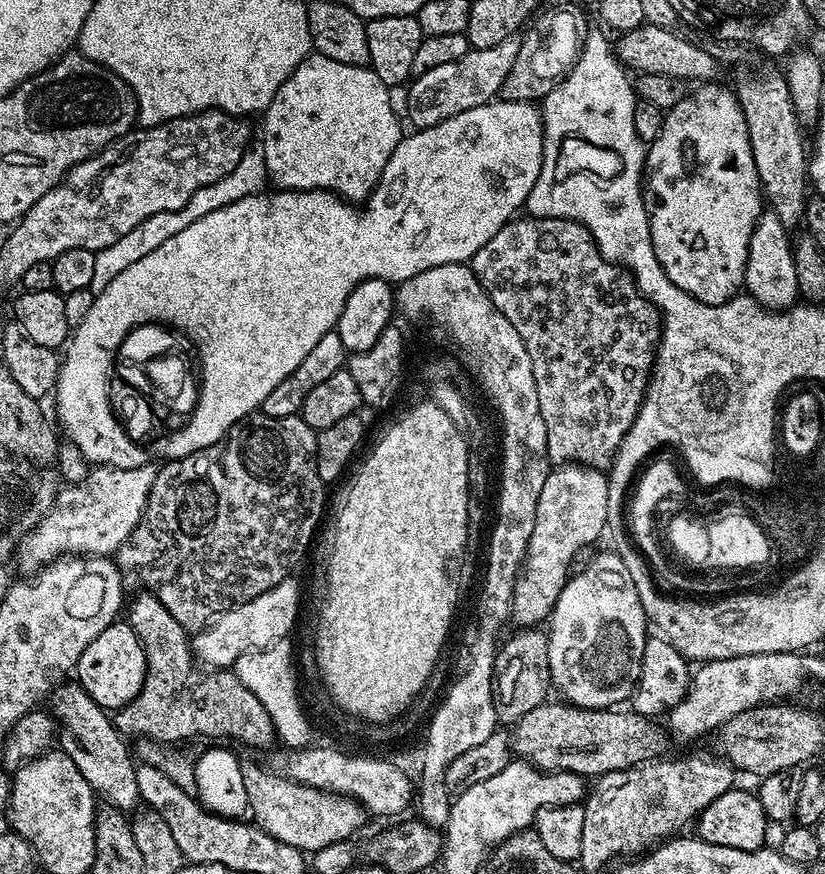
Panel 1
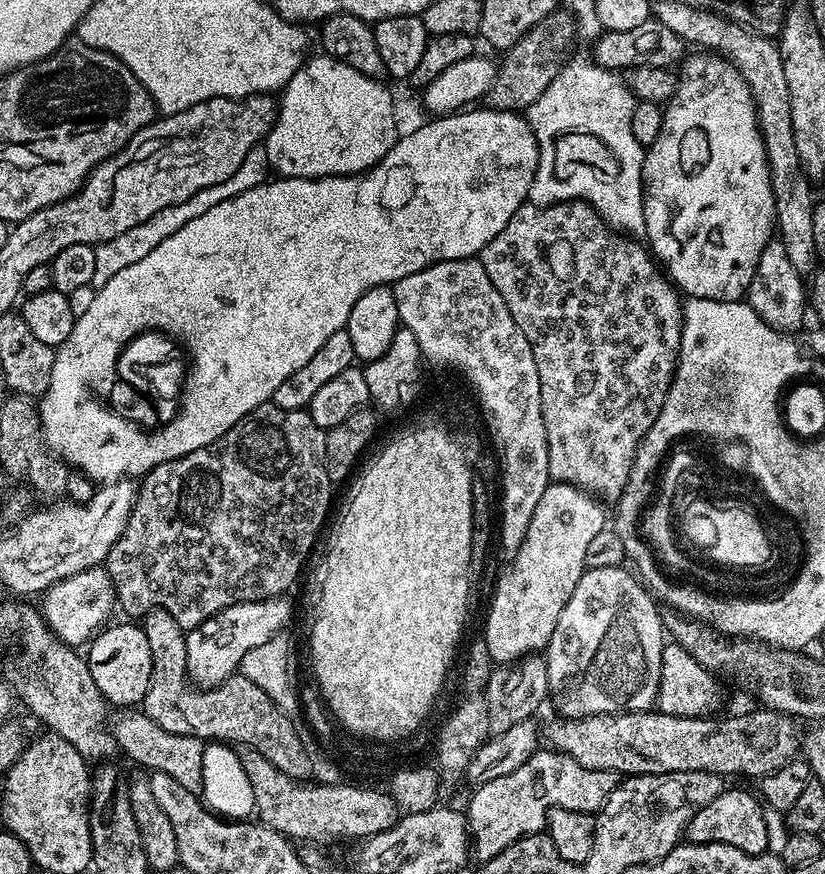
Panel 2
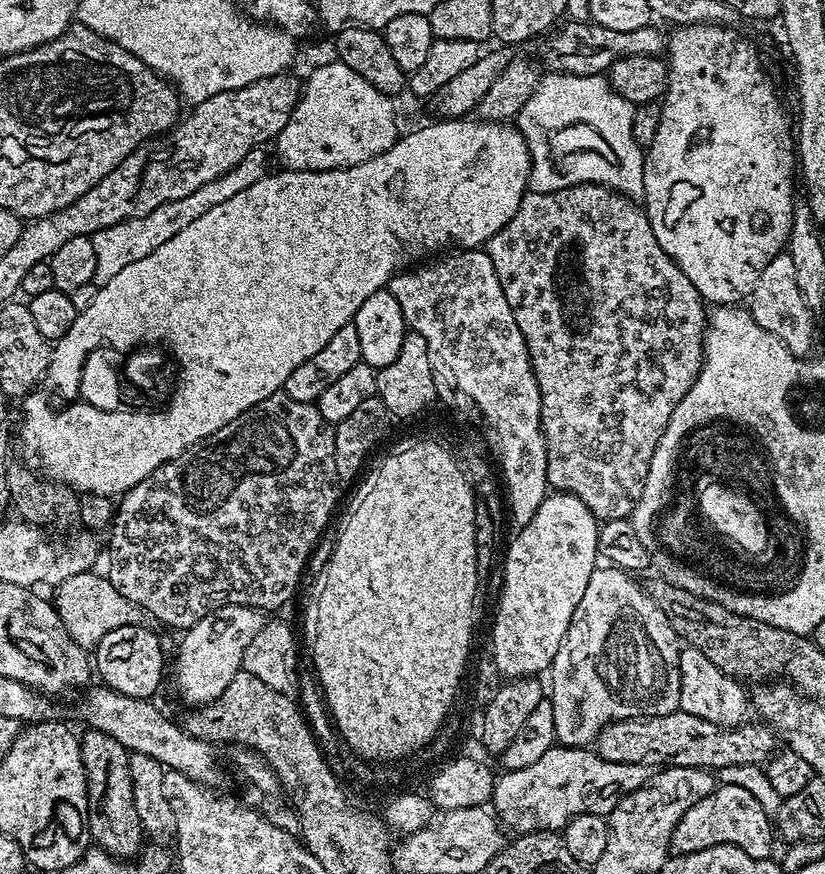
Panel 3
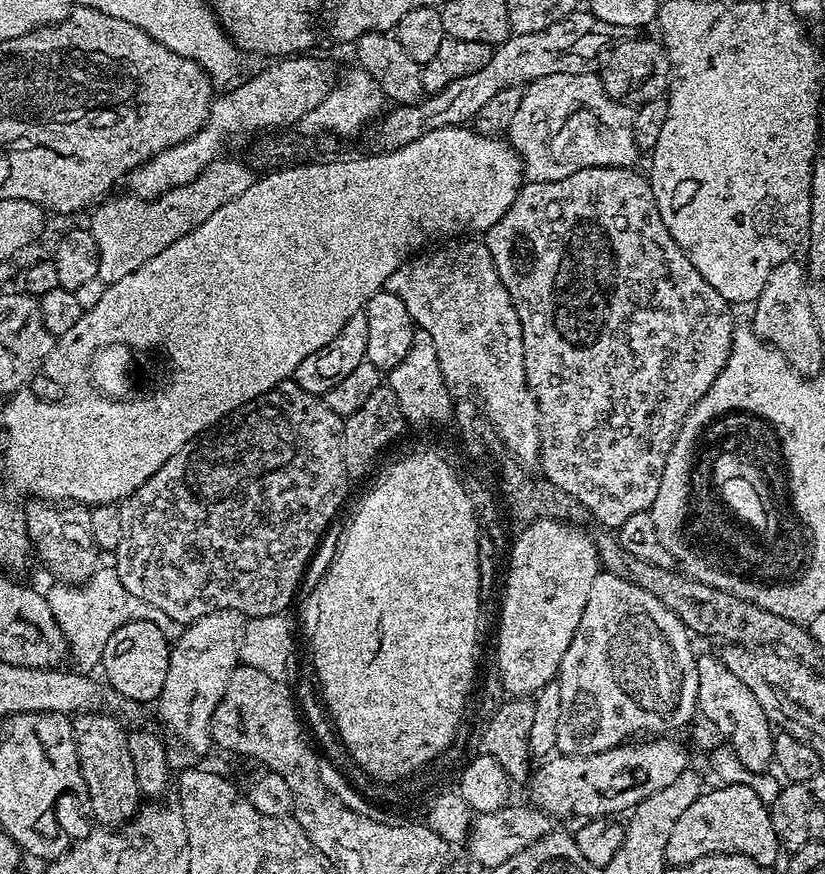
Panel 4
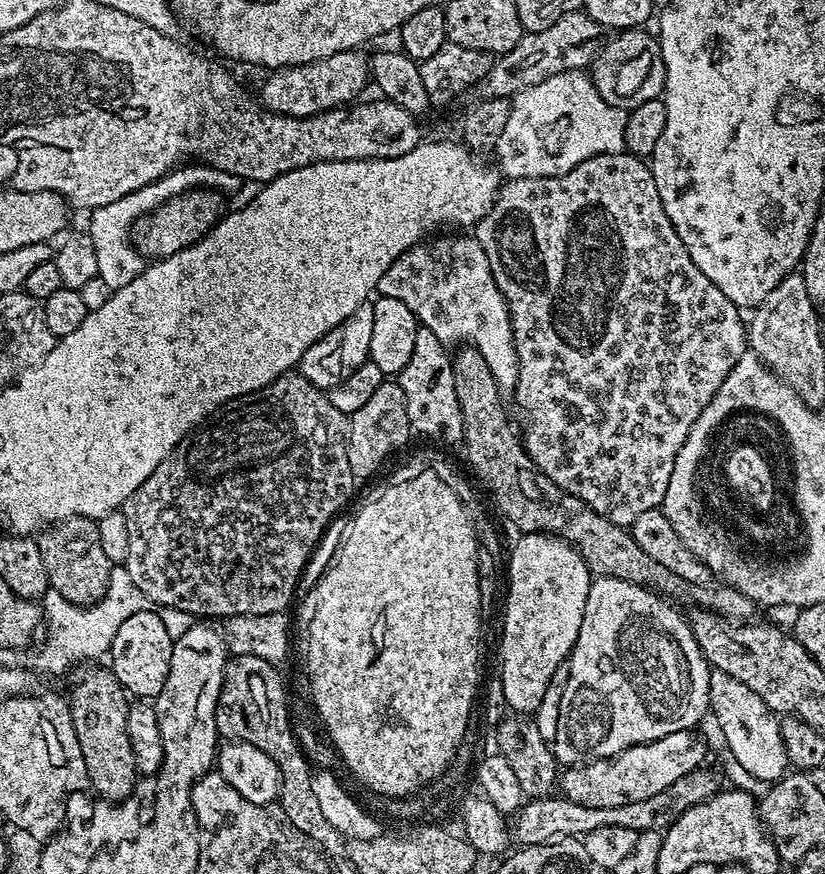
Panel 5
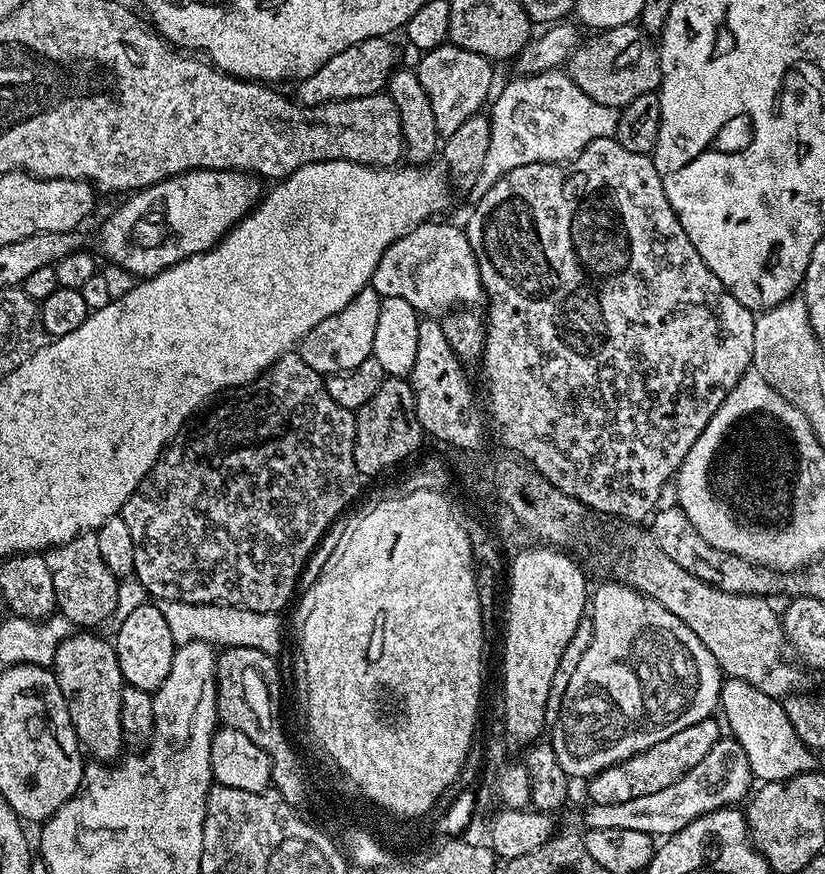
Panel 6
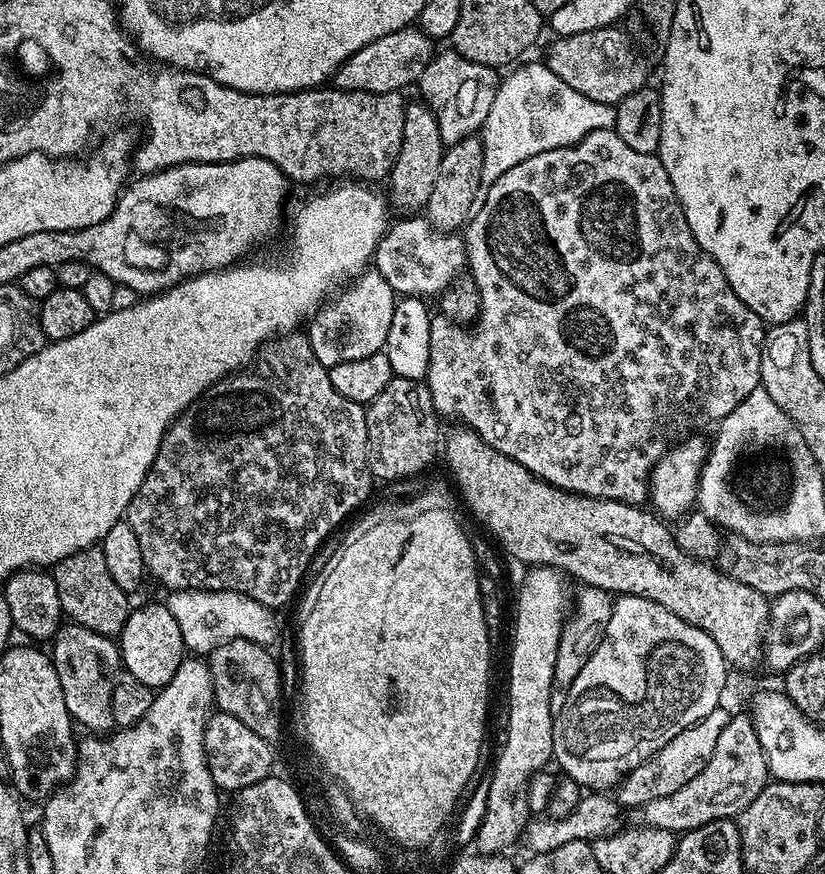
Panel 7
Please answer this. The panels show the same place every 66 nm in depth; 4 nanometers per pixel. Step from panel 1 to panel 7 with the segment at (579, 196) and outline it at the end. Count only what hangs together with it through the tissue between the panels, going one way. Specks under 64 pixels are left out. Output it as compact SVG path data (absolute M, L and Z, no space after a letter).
M547 63L523 64L516 66L521 68L513 67L513 72L501 79L500 87L496 89L494 106L490 106L490 114L482 129L482 182L485 186L502 178L502 174L518 166L518 162L526 162L526 158L542 154L545 146L569 148L588 132L612 128L616 122L613 105L585 100L578 90L574 90L574 86L566 86L558 74L550 71Z

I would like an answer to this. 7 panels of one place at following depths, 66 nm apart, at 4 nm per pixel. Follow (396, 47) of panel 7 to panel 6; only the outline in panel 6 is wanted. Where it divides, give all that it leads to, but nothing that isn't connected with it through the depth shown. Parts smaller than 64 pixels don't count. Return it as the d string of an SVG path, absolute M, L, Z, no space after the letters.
M375 36L342 50L342 54L334 54L330 62L295 85L295 99L306 105L325 104L331 100L349 100L383 93L398 64L392 42L391 39Z

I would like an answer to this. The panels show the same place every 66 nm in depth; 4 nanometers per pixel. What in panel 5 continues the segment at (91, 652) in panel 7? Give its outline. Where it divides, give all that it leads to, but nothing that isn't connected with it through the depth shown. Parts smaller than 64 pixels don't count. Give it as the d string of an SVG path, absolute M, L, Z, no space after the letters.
M96 666L79 669L81 672L72 684L72 693L67 693L66 699L74 722L74 734L78 734L78 746L82 746L91 791L96 791L101 801L119 802L132 794L138 779L134 750L130 750L130 734L126 734L130 696L111 667L92 667Z

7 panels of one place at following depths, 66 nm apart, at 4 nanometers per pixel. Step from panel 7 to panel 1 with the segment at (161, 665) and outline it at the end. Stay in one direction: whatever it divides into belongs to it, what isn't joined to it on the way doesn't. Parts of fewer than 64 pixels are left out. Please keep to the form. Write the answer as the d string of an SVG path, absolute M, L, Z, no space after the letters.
M117 622L106 626L106 630L102 630L102 634L82 650L74 675L80 687L94 698L94 702L98 702L100 708L115 710L127 706L142 690L145 670L144 651L139 638L126 622Z

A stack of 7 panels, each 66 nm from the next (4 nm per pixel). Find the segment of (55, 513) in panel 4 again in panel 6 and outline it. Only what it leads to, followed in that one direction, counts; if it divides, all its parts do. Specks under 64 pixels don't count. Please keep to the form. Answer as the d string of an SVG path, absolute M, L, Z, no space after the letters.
M95 531L83 532L70 542L57 544L47 549L44 561L50 566L54 578L54 594L59 615L69 620L72 626L80 630L96 630L99 624L112 620L116 615L119 583L110 572L106 561L98 548L98 536Z

